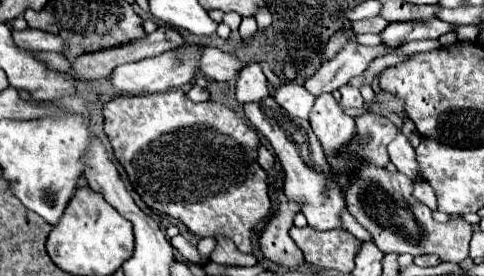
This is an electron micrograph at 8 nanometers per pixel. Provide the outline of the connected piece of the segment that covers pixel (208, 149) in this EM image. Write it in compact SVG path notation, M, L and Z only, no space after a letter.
M182 90L112 98L104 104L104 118L104 132L114 156L148 208L180 220L200 238L224 234L240 252L252 252L252 228L270 212L268 176L256 160L260 138L252 126L246 126L240 116L220 102L190 102Z

